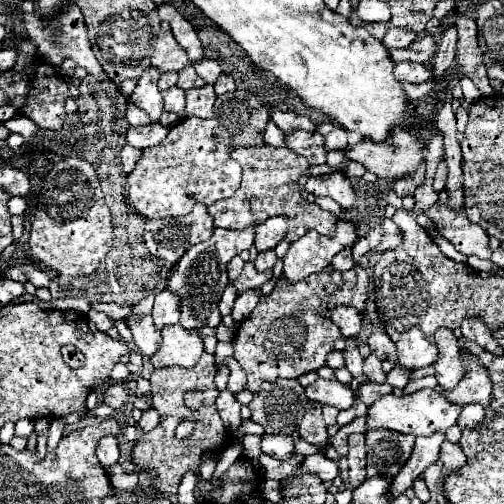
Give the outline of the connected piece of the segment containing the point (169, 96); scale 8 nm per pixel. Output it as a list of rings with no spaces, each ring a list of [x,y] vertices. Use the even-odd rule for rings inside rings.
[[[174,86],[170,90],[164,90],[162,96],[164,96],[164,110],[176,112],[176,114],[182,116],[182,110],[184,110],[184,90]]]

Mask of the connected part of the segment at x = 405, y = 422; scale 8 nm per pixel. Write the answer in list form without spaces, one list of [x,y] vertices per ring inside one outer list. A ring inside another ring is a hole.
[[[424,388],[414,394],[386,394],[378,398],[366,414],[366,430],[374,428],[388,428],[400,434],[412,434],[412,436],[430,436],[432,432],[446,432],[450,426],[456,424],[460,416],[460,406],[452,406],[452,402],[446,402],[438,390]]]

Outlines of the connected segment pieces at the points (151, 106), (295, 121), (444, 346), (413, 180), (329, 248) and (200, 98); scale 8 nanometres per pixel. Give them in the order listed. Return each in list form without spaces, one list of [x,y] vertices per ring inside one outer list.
[[[152,66],[146,68],[142,78],[136,84],[134,94],[130,96],[132,104],[146,110],[148,116],[152,118],[152,122],[158,122],[158,118],[162,114],[162,96],[160,96],[160,90],[156,86],[158,78],[160,78],[160,72],[156,68],[152,68]]]
[[[274,112],[272,120],[278,124],[278,128],[284,134],[290,134],[294,130],[306,130],[306,132],[314,132],[316,126],[312,124],[312,120],[308,116],[300,116],[294,112]]]
[[[448,328],[436,330],[436,344],[438,344],[438,360],[434,362],[436,368],[436,380],[440,388],[454,388],[464,378],[464,366],[460,362],[460,352],[456,346],[456,336]]]
[[[424,164],[418,166],[418,170],[410,176],[404,176],[404,178],[398,178],[394,182],[394,192],[398,196],[412,196],[414,190],[424,182]]]
[[[338,220],[336,230],[338,232],[332,238],[320,236],[310,230],[302,238],[292,242],[284,256],[284,278],[298,282],[312,272],[322,272],[338,252],[356,244],[354,240],[358,240],[358,234],[354,236],[356,226],[352,222]]]
[[[210,84],[202,88],[192,88],[186,92],[186,112],[184,116],[198,116],[198,118],[212,118],[212,106],[214,106],[216,94]]]

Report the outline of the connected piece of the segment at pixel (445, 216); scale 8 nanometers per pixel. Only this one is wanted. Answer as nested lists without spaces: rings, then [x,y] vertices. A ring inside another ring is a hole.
[[[434,204],[424,212],[434,220],[436,230],[454,244],[454,248],[466,256],[490,258],[492,250],[488,248],[488,234],[482,226],[468,220],[464,210],[452,210],[448,204]]]

